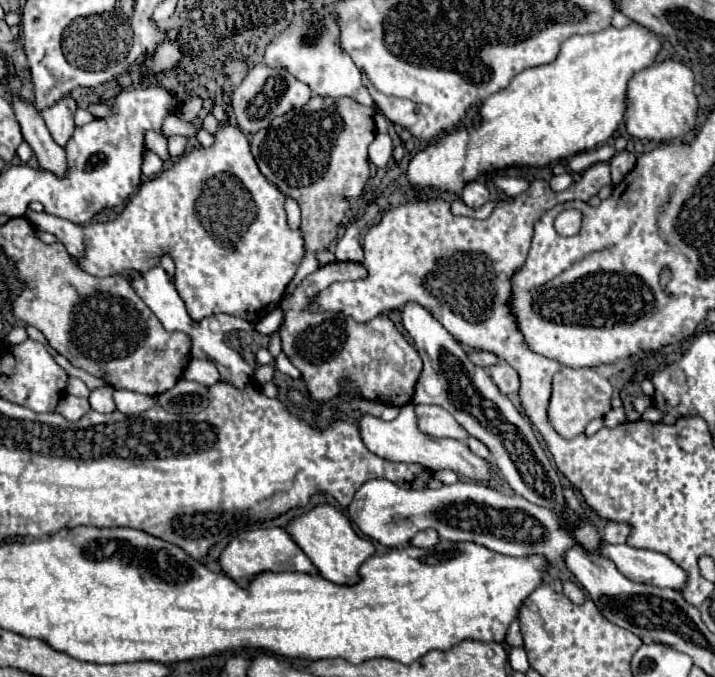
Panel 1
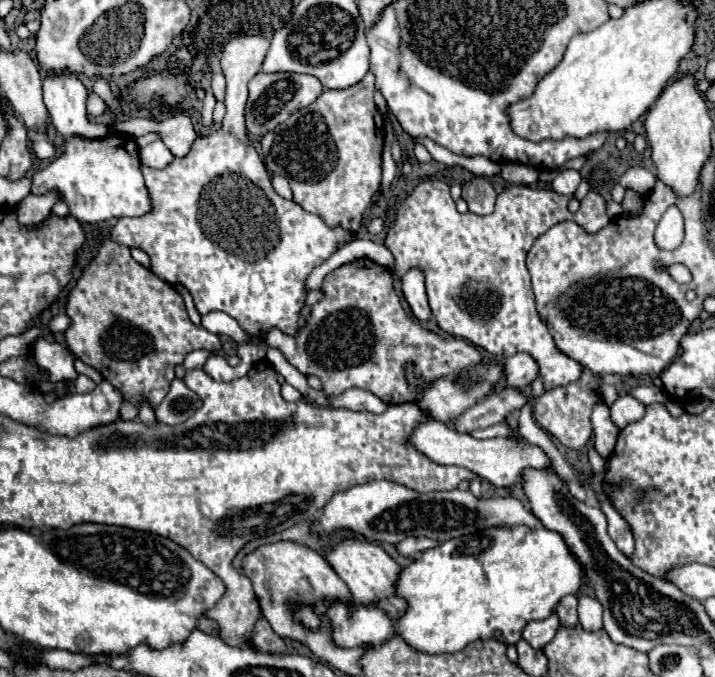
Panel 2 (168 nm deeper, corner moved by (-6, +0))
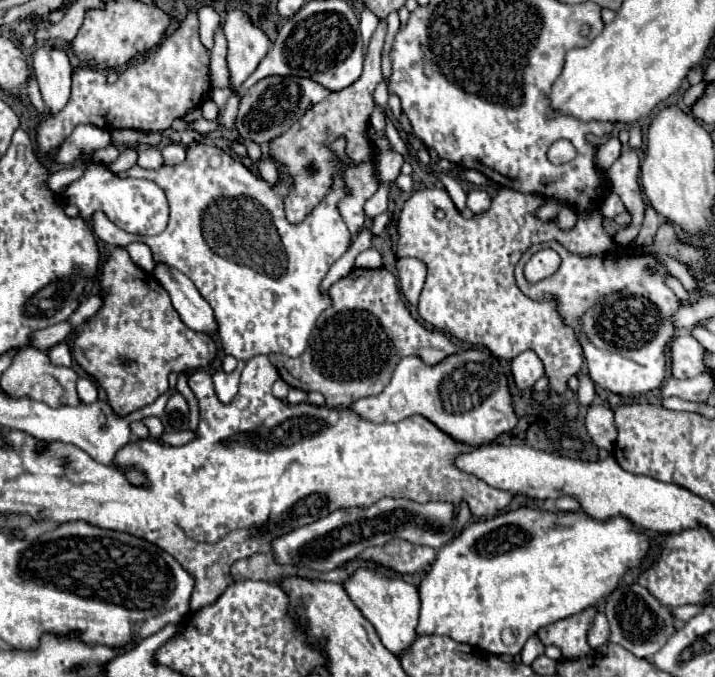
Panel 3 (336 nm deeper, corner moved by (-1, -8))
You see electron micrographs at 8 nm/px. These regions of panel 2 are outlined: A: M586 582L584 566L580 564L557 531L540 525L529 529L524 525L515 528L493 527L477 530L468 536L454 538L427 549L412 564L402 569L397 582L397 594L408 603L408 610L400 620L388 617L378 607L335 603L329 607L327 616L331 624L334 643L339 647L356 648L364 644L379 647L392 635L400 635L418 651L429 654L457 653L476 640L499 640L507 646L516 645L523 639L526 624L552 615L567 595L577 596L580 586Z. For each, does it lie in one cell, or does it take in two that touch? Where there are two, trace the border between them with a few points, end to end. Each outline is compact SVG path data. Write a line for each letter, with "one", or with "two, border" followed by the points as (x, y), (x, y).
A: one

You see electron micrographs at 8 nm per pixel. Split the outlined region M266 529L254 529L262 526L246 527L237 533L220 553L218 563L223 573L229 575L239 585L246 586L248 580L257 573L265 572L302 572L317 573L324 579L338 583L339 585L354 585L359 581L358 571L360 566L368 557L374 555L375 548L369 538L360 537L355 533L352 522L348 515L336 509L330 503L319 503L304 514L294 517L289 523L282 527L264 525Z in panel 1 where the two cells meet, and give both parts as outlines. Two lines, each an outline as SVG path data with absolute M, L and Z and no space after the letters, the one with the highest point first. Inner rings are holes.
M330 503L316 504L304 514L294 517L283 529L312 561L317 574L339 585L354 585L359 581L360 566L375 553L371 540L356 534L348 515Z
M264 525L266 529L254 529L262 526L246 527L237 533L220 553L218 563L223 573L229 575L239 585L246 586L248 580L257 573L265 572L302 572L317 573L316 567L304 551L294 543L288 532L282 527Z

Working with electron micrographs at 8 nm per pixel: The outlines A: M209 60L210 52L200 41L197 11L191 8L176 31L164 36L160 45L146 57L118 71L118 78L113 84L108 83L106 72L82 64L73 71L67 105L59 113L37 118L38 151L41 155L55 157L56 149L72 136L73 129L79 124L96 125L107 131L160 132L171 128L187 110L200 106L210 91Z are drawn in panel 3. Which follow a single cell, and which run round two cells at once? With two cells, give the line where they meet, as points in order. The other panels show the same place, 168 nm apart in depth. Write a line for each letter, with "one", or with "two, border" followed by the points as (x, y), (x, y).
A: one

